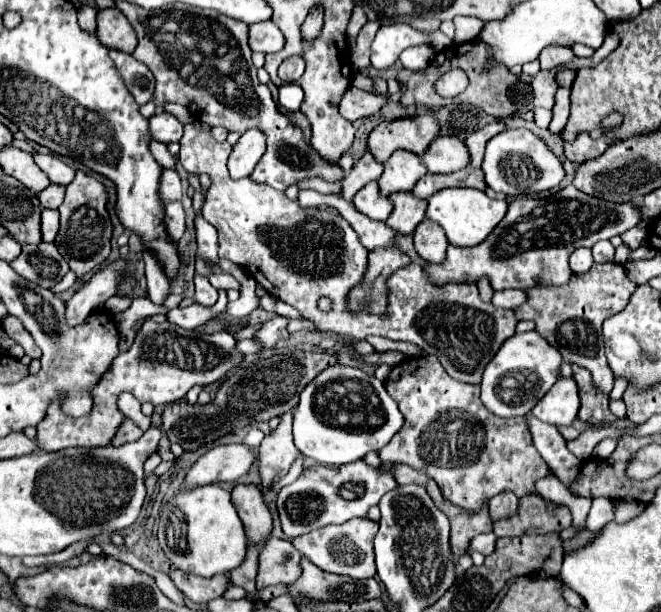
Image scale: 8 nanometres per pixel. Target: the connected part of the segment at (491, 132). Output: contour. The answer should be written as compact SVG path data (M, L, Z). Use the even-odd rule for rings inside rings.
M493 122L493 124L487 124L485 128L473 132L465 144L469 148L469 154L471 154L471 166L473 168L481 168L481 162L483 162L483 152L485 152L485 144L497 136L499 132L505 130L505 124L503 122Z

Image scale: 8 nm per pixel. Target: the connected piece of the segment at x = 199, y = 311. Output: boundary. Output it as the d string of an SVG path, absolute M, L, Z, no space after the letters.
M219 292L219 300L217 304L213 306L199 306L199 304L193 304L193 306L187 306L187 308L173 308L167 312L167 320L181 326L181 328L187 328L187 330L195 330L203 324L207 324L209 320L225 314L225 308L227 308L227 296L225 292Z

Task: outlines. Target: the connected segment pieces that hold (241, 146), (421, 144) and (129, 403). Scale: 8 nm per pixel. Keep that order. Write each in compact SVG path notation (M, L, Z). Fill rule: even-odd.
M247 130L231 152L229 172L233 172L233 178L243 178L251 174L263 154L265 154L265 134L261 130Z
M429 114L381 122L371 132L367 140L367 150L375 156L377 162L385 162L395 150L411 150L417 156L423 156L437 134L439 124Z
M121 394L121 396L119 396L119 410L121 410L129 420L133 420L143 432L151 426L151 418L143 416L141 404L139 404L131 394Z

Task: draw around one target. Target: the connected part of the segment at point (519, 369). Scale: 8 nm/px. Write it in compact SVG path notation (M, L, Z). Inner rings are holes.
M535 330L525 334L513 334L503 342L503 346L497 350L497 354L483 370L481 380L483 404L487 406L487 410L501 418L529 414L535 402L539 402L559 378L561 362L563 362L561 354L553 346L549 346L547 340L541 338Z

